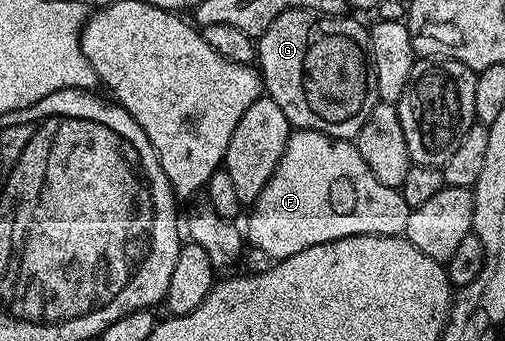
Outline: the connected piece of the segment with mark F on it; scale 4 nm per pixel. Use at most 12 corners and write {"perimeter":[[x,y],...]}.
{"perimeter":[[290,134],[243,235],[269,261],[410,210],[356,142]]}

